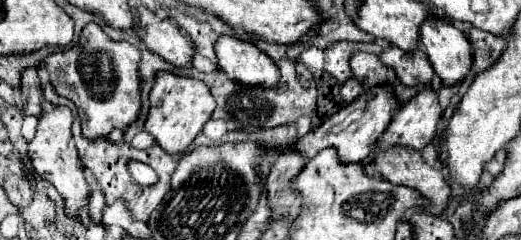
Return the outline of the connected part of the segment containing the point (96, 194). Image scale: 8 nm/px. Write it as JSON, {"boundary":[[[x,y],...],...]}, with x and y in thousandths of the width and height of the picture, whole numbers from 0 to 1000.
{"boundary":[[[159,700],[159,725],[167,742],[167,767],[175,783],[171,817],[167,817],[167,892],[175,908],[175,925],[190,925],[194,933],[194,900],[198,900],[198,867],[202,867],[202,825],[194,825],[194,783],[190,767],[182,758],[182,733],[171,725],[163,700]]]}

